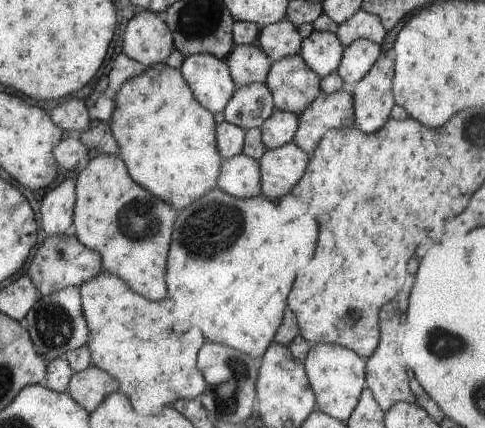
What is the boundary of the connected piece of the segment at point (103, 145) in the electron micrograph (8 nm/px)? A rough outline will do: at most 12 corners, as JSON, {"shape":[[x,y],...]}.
{"shape":[[92,120],[77,136],[87,147],[89,159],[117,155],[118,142],[109,123]]}

